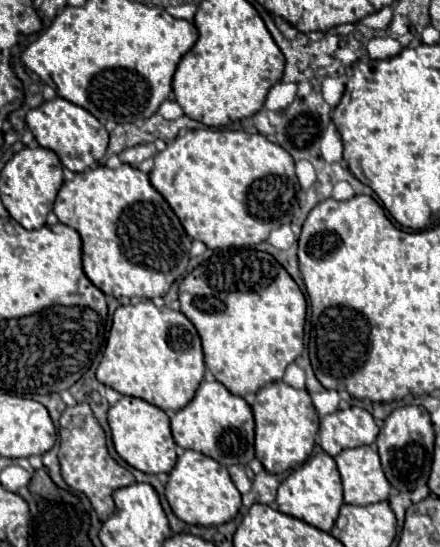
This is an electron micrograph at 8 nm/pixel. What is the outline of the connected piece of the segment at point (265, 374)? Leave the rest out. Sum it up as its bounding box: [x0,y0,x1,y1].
[178,248,306,396]

